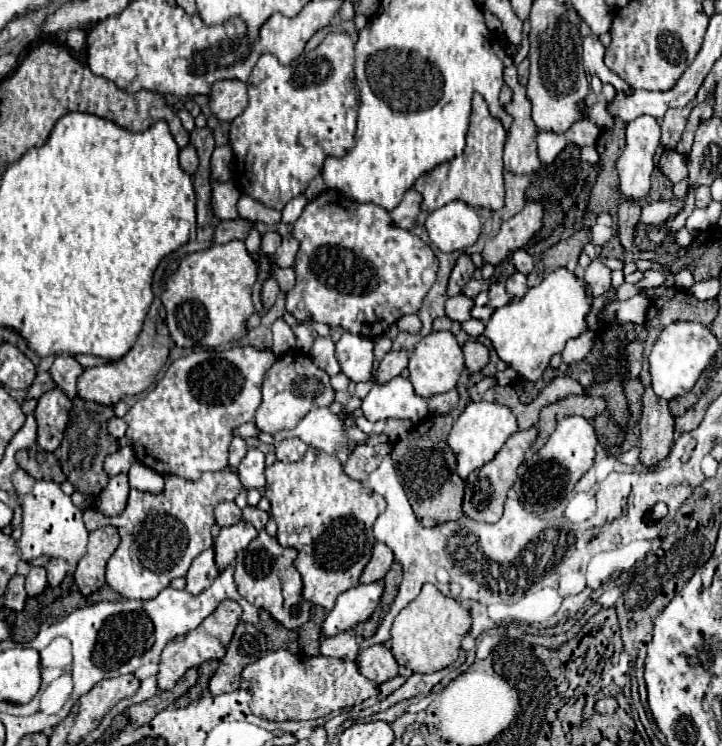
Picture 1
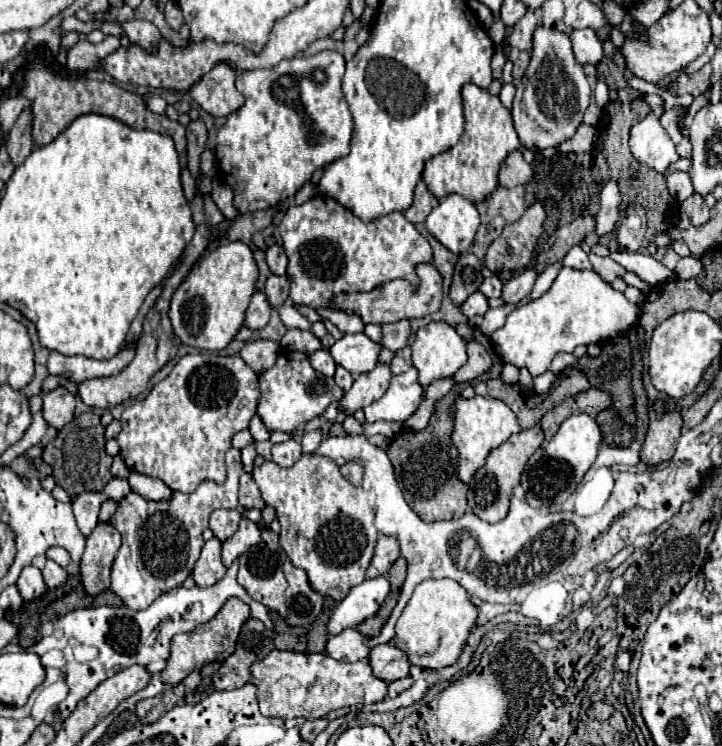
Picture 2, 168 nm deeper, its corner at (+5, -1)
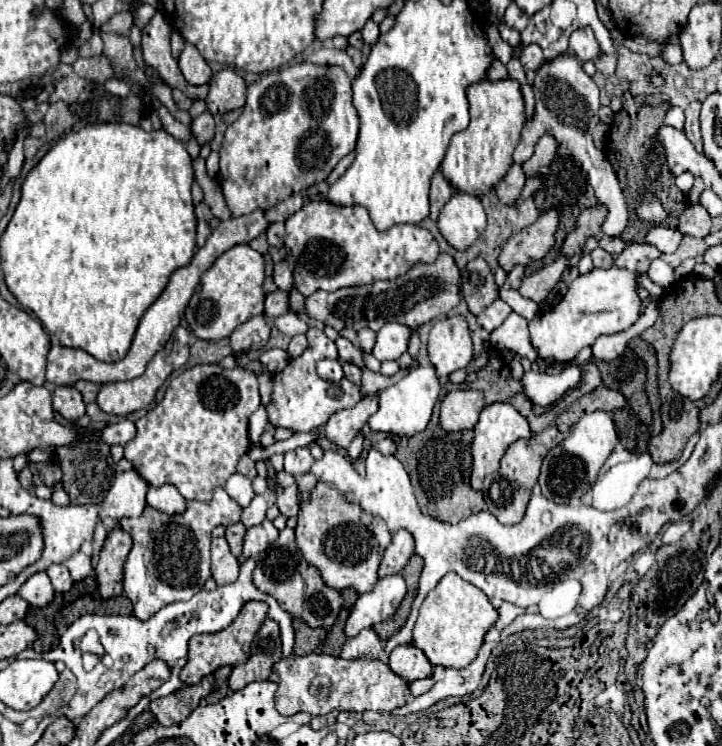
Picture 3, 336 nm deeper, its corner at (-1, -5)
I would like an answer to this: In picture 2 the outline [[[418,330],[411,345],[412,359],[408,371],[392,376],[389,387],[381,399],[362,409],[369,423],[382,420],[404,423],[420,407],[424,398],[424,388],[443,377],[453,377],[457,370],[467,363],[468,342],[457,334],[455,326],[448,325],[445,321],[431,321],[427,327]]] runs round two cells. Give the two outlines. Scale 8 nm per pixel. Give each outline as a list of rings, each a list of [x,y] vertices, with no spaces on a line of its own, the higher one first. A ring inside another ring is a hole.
[[[431,321],[427,327],[418,330],[411,345],[411,365],[417,368],[418,382],[421,386],[426,388],[438,379],[453,377],[457,370],[467,363],[468,342],[457,334],[455,326],[448,325],[445,321]]]
[[[411,365],[407,372],[392,376],[381,399],[362,410],[369,423],[382,420],[404,423],[417,412],[422,398],[424,387],[418,382],[417,368]]]

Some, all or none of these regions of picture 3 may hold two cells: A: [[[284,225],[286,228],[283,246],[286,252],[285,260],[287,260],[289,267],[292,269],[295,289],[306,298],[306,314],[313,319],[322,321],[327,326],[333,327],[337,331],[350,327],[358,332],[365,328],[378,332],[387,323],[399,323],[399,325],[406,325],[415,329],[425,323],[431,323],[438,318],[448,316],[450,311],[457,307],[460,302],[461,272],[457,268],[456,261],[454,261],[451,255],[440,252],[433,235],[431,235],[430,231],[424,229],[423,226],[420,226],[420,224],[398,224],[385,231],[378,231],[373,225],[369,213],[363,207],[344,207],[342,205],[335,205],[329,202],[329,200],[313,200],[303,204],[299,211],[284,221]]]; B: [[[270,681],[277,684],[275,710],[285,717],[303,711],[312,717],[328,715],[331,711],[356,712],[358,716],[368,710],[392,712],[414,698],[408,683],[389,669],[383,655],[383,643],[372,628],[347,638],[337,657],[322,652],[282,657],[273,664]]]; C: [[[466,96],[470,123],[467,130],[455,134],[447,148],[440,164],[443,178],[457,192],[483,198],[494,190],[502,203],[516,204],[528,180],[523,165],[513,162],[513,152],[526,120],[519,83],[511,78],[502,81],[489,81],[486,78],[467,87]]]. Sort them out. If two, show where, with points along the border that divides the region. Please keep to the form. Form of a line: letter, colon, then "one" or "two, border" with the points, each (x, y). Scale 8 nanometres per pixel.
A: two, border (440, 252), (431, 262), (415, 265), (395, 278), (333, 291), (315, 290), (306, 298)
B: two, border (340, 655), (345, 659), (383, 659)
C: two, border (514, 164), (506, 171), (494, 189)

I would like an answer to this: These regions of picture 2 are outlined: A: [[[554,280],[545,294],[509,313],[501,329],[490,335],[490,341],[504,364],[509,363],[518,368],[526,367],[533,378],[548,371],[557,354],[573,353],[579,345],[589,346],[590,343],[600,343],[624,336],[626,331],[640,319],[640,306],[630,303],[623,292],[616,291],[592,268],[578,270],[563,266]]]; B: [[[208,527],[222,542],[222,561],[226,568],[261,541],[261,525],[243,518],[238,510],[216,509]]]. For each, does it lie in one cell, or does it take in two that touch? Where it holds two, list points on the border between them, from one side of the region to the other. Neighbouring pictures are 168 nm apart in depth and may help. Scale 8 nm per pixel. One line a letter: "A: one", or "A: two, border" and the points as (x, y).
A: one
B: two, border (243, 518), (234, 533), (229, 538), (221, 541)

